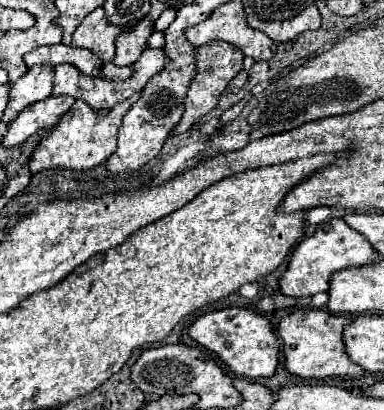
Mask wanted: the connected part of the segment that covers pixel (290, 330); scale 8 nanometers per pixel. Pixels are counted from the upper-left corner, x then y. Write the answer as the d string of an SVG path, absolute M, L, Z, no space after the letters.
M299 309L291 315L285 315L279 321L277 333L283 341L283 355L285 355L285 369L291 375L303 379L321 379L321 377L345 377L345 375L361 375L363 369L355 367L347 353L343 351L343 327L351 321L345 315L327 313L327 309Z

